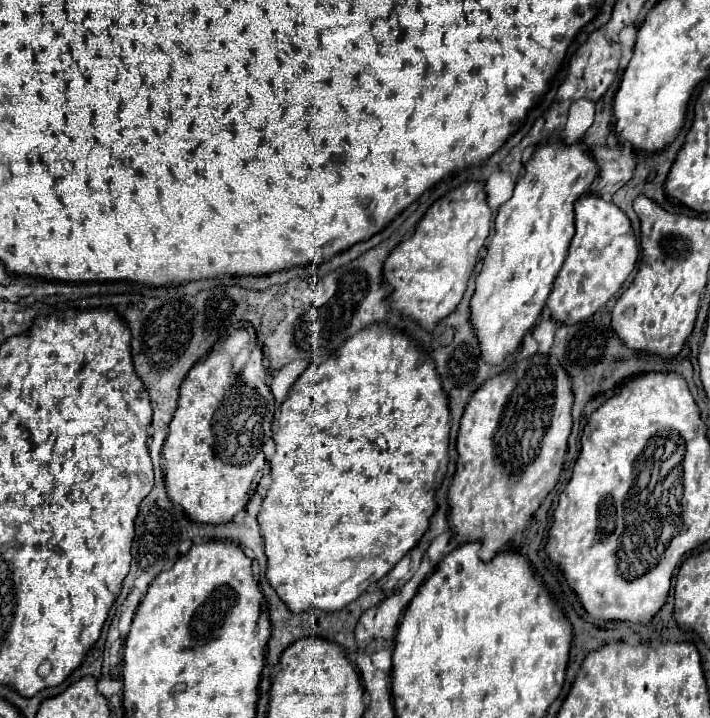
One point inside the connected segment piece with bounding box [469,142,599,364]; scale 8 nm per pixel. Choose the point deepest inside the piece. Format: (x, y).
(533, 229)

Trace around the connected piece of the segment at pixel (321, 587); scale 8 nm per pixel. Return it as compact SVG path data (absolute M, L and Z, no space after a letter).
M385 324L367 326L359 334L351 336L329 360L321 364L311 363L305 372L291 386L287 400L281 406L277 418L277 434L275 434L275 454L271 458L271 488L263 498L263 506L259 512L259 526L267 556L267 580L277 596L287 604L291 612L305 610L323 610L323 612L339 612L347 604L351 604L357 596L361 596L371 584L379 582L427 532L429 518L435 512L435 492L441 484L443 474L447 472L447 442L449 442L449 410L447 398L443 394L439 374L435 370L433 360L419 352L419 346L407 338L405 334L393 334Z

